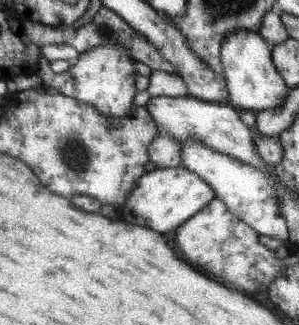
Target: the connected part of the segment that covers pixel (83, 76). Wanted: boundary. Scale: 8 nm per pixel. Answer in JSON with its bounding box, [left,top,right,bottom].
[37,42,138,118]

